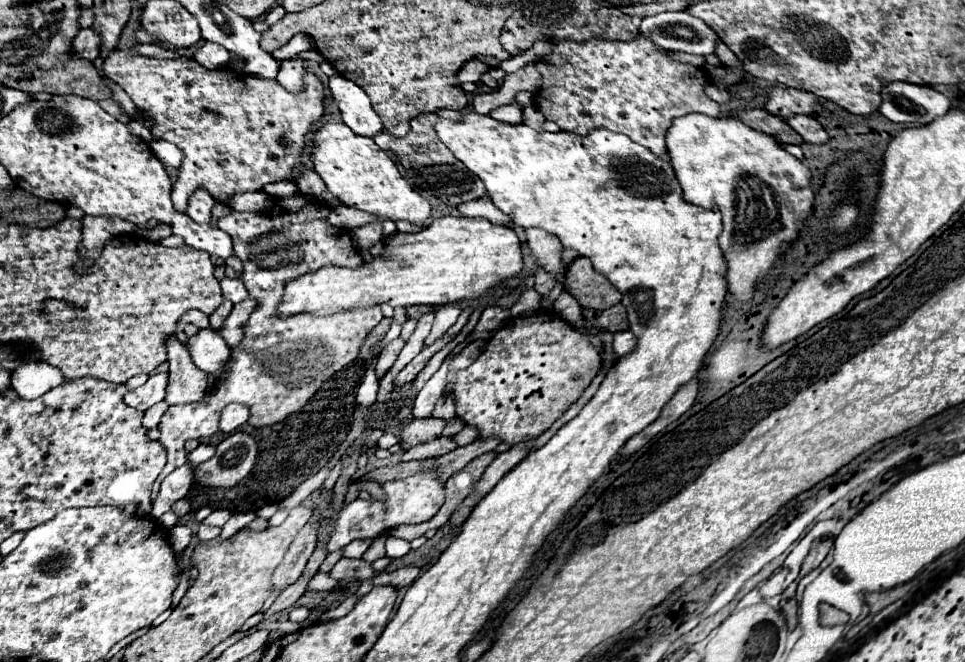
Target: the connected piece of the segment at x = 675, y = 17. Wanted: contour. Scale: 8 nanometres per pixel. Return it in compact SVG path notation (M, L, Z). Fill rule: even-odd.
M689 11L643 17L639 25L639 35L645 35L661 49L693 55L711 55L715 53L717 43L715 31L707 27L701 19L693 17Z

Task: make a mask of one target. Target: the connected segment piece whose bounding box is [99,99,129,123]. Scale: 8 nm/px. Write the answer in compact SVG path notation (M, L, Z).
M107 99L107 101L101 101L99 103L107 113L111 113L111 115L115 115L115 119L119 119L119 121L123 121L123 123L129 123L129 117L127 115L123 115L123 111L121 111L121 107L115 103L115 101L111 101L111 99Z

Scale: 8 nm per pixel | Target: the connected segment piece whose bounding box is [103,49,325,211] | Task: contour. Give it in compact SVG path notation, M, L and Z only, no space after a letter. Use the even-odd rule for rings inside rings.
M119 49L109 53L109 57L103 61L103 73L119 87L123 87L123 91L133 99L137 109L153 121L153 137L175 143L183 151L185 159L179 167L179 175L171 191L171 199L179 211L185 211L189 195L197 189L209 191L217 203L227 205L239 193L261 191L267 183L291 179L301 163L305 139L311 125L325 115L323 83L309 71L305 71L305 89L297 95L285 91L285 87L281 87L281 83L277 83L275 79L251 79L253 75L245 73L237 73L237 79L233 79L227 77L227 69L223 71L225 77L221 77L221 73L215 69L203 69L195 59L151 59Z

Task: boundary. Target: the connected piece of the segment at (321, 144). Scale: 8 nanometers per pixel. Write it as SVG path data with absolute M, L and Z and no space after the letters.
M327 123L315 135L313 163L327 189L347 207L361 209L377 219L405 219L423 225L429 217L429 203L407 185L393 159L375 145L373 139L355 135L343 123Z

